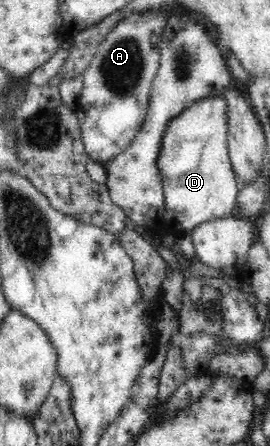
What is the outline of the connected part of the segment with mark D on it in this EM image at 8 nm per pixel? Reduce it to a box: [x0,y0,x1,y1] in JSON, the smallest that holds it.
[157,96,241,233]

